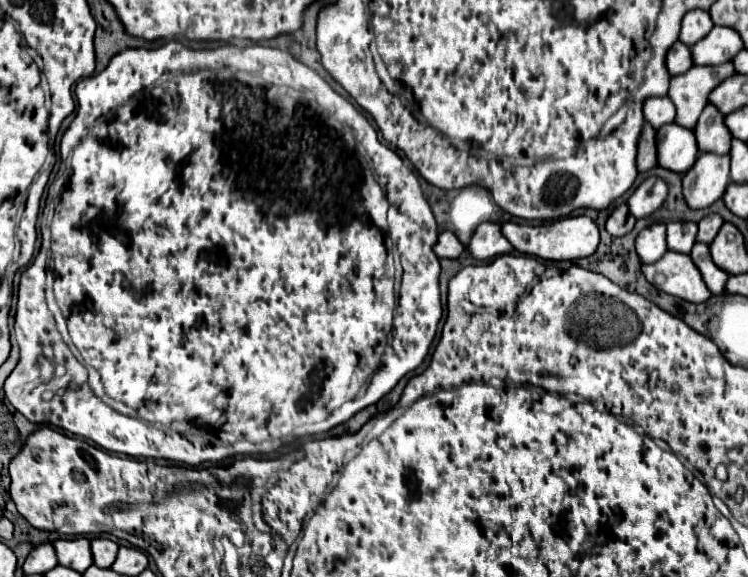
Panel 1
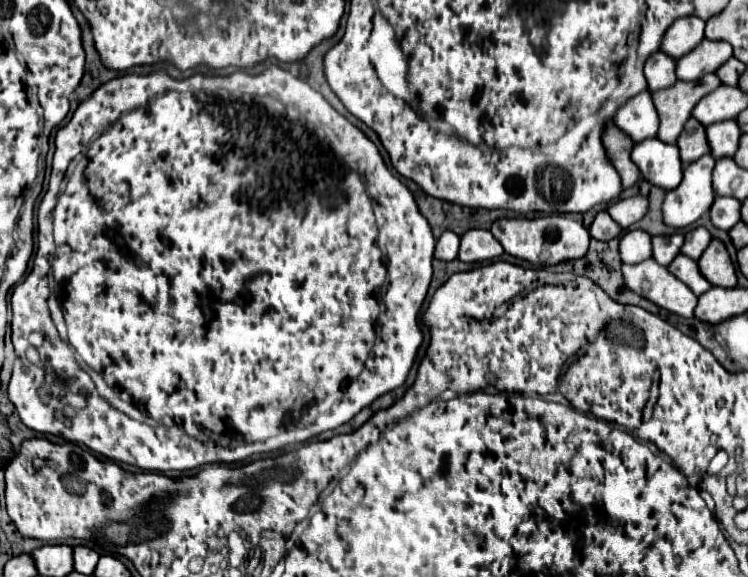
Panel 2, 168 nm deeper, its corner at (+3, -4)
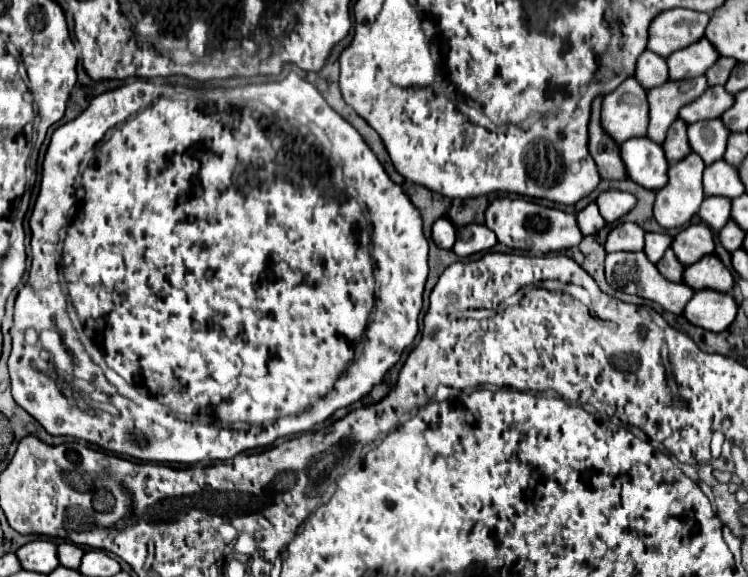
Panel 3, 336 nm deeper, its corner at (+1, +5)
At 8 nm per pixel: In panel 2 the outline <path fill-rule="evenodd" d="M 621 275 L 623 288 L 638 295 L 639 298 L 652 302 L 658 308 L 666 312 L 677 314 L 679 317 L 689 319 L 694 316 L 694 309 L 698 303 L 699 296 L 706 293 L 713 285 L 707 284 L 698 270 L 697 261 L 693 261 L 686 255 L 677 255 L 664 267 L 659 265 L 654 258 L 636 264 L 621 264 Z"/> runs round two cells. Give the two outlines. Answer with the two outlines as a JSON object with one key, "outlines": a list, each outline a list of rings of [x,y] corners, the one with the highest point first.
{"outlines":[[[[677,255],[676,258],[670,262],[670,265],[667,265],[667,269],[674,277],[682,281],[683,285],[690,287],[690,290],[692,290],[696,296],[706,293],[706,291],[713,286],[707,284],[704,277],[702,277],[698,270],[697,261],[693,261],[693,259],[686,257],[686,255]]],[[[654,258],[636,264],[621,264],[621,275],[623,288],[638,295],[639,298],[652,302],[658,308],[666,312],[677,314],[679,317],[689,319],[694,316],[694,309],[698,303],[699,296],[694,295],[690,287],[683,285],[682,281],[674,277],[667,267],[659,265]]]]}

